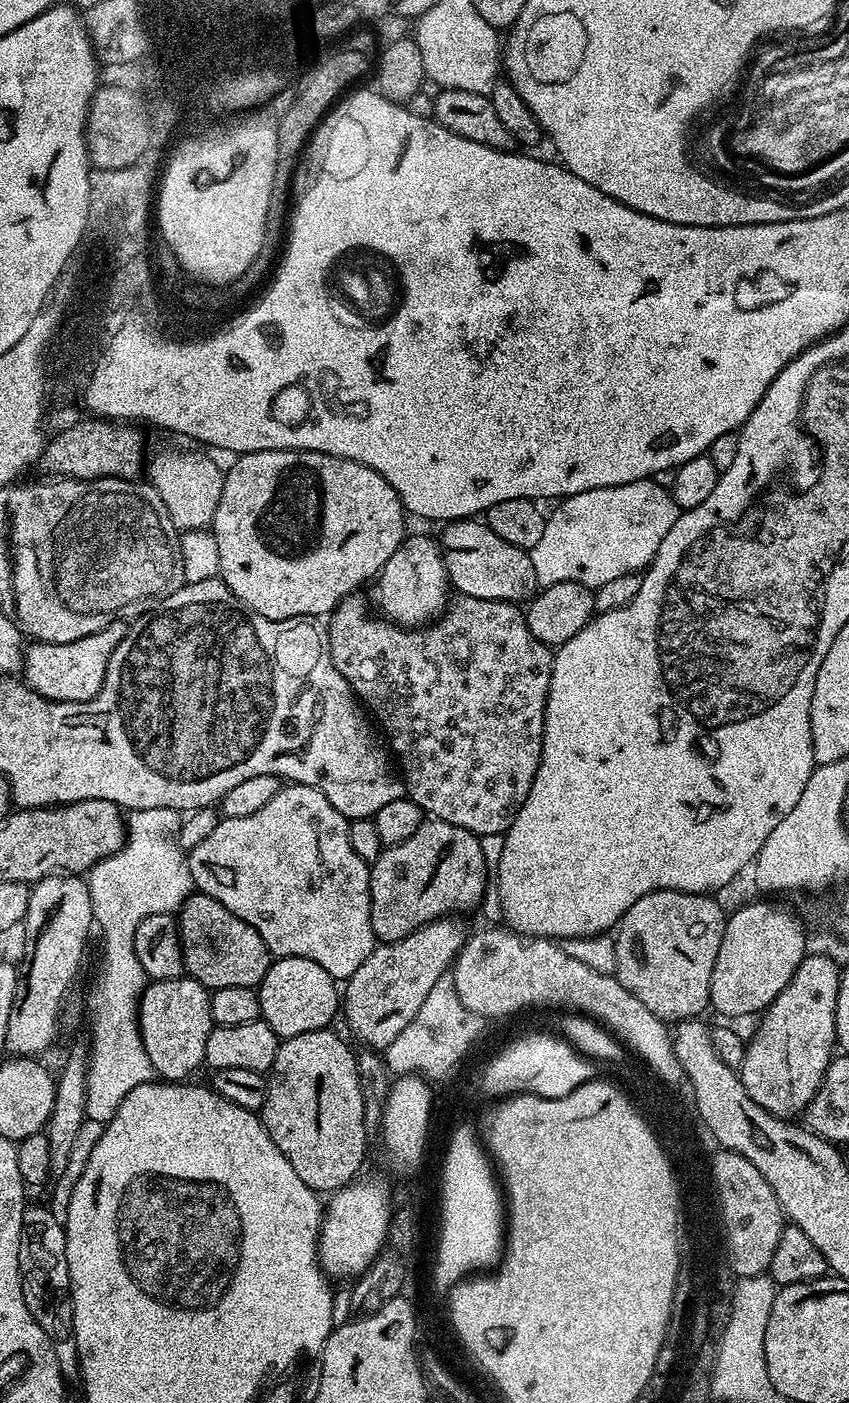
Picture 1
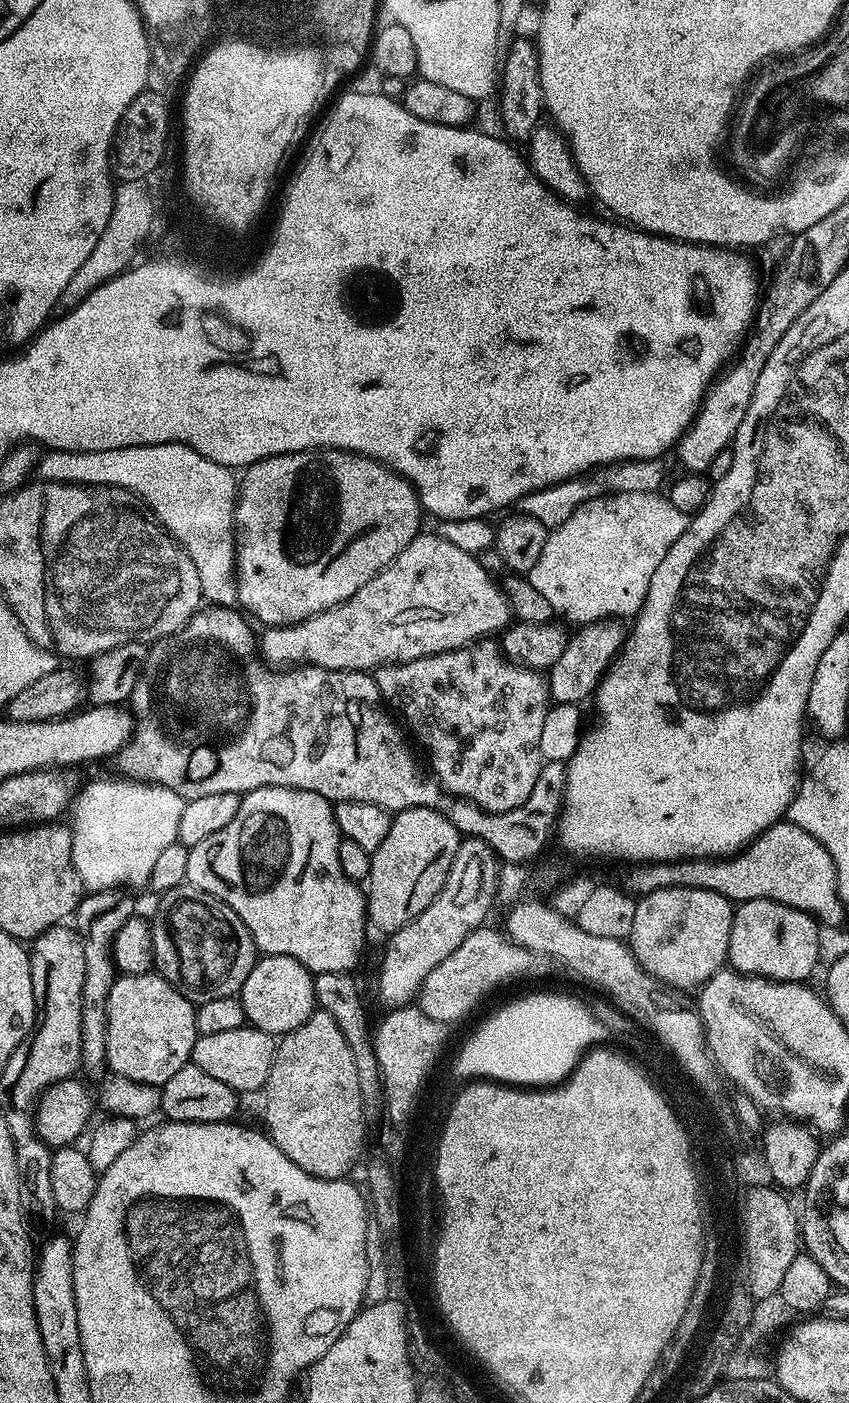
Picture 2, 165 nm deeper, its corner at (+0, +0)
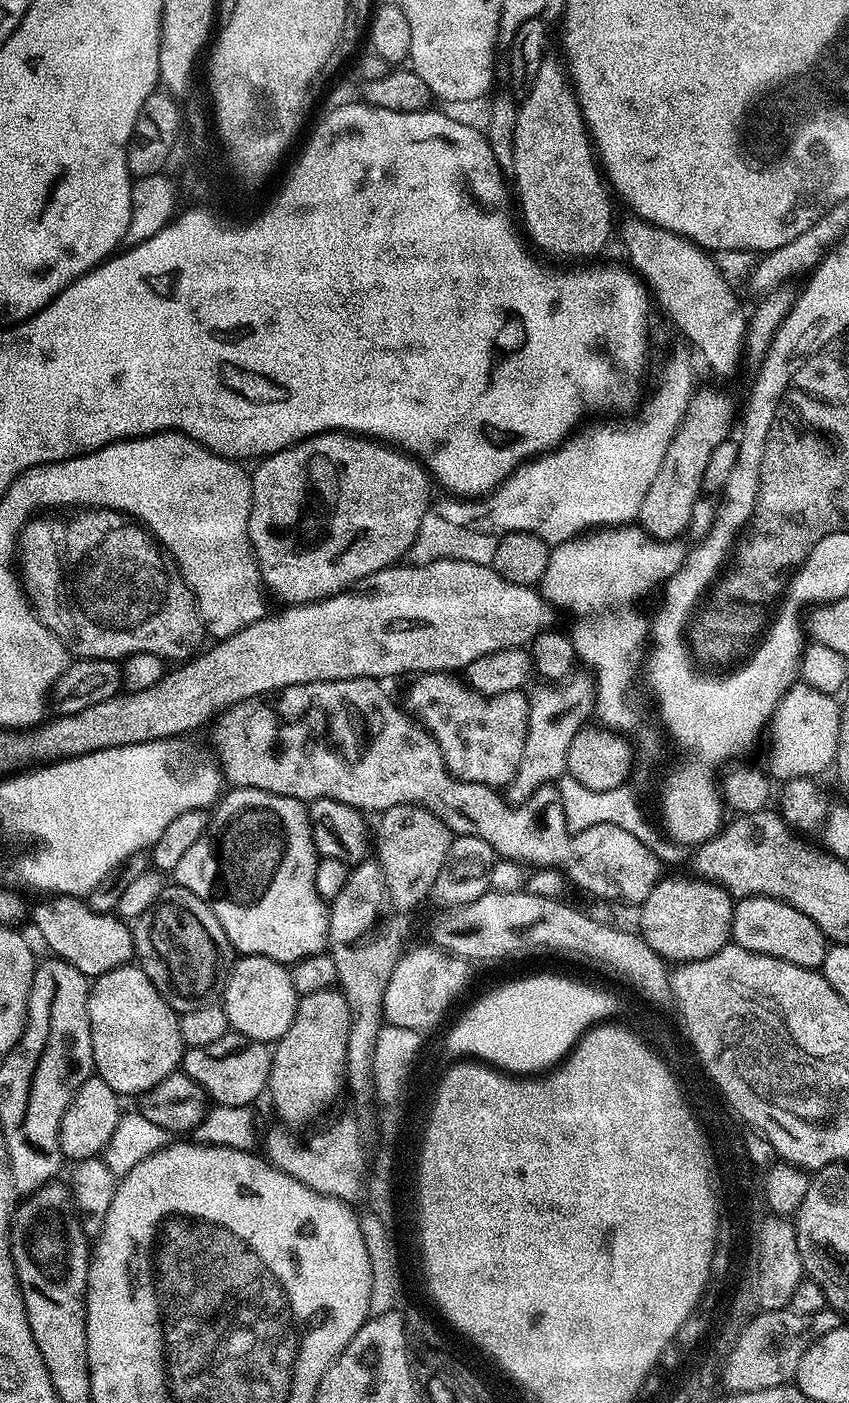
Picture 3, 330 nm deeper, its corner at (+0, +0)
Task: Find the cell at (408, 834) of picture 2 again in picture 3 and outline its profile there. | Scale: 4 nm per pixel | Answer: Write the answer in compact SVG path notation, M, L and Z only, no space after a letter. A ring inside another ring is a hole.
M399 804L390 810L379 813L380 825L374 828L374 856L379 861L382 873L385 874L388 898L391 907L396 910L416 908L424 899L429 899L434 882L446 862L446 854L450 850L450 842L454 833L444 825L430 810L419 808L416 804Z

